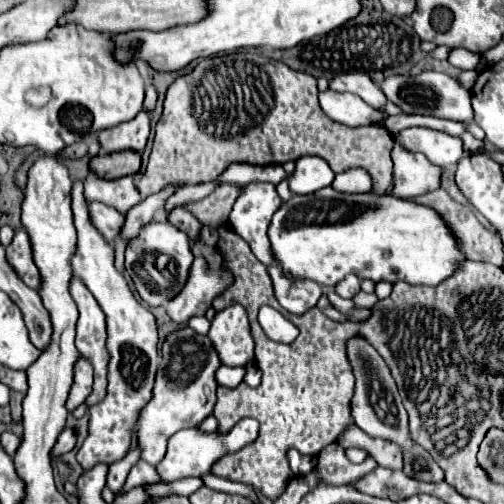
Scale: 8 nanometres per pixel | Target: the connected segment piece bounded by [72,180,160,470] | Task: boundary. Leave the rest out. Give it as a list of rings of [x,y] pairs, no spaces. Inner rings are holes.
[[[74,180],[72,186],[72,214],[78,232],[76,252],[72,256],[74,274],[88,286],[88,290],[98,300],[106,314],[108,324],[108,352],[112,356],[108,366],[108,390],[106,398],[90,408],[88,436],[76,454],[78,464],[90,470],[98,462],[118,462],[122,460],[132,444],[132,430],[138,422],[140,410],[152,398],[152,388],[160,364],[158,354],[158,328],[154,314],[144,308],[130,292],[124,276],[114,266],[114,248],[96,230],[88,214],[88,202],[84,198],[84,186]]]

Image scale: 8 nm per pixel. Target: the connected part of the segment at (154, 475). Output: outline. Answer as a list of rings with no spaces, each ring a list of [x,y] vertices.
[[[138,460],[132,466],[130,474],[128,474],[128,480],[124,484],[124,492],[132,490],[132,488],[136,488],[140,484],[160,484],[160,482],[162,482],[162,478],[158,476],[158,470],[152,464],[148,464],[146,460]]]

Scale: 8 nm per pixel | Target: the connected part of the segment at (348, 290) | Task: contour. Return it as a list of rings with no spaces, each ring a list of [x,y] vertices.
[[[346,276],[344,280],[340,280],[340,284],[334,286],[334,290],[342,296],[342,298],[352,298],[358,290],[360,290],[360,278],[356,276]]]

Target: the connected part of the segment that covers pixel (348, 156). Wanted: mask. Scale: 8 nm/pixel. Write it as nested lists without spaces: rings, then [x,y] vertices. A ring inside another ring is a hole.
[[[234,52],[226,56],[214,56],[202,60],[190,74],[174,80],[166,92],[164,112],[156,124],[156,138],[152,154],[148,160],[146,174],[140,180],[142,198],[160,192],[164,184],[202,184],[212,182],[216,176],[232,162],[246,162],[254,166],[284,164],[288,160],[298,160],[302,156],[320,156],[328,160],[334,172],[344,172],[348,168],[364,168],[372,178],[372,190],[384,194],[392,184],[392,150],[394,138],[382,126],[360,126],[350,128],[340,122],[330,120],[318,104],[316,78],[288,68],[282,60],[266,58],[264,54]],[[236,66],[248,66],[248,92],[242,92],[240,80],[236,80]]]

